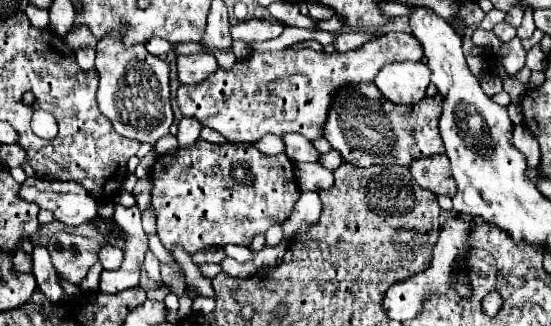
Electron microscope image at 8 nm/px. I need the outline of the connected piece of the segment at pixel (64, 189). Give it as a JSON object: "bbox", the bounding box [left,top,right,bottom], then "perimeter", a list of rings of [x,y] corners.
{"bbox":[20,177,98,225],"perimeter":[[[28,177],[20,185],[20,197],[54,213],[64,225],[82,225],[98,217],[96,199],[74,181],[44,181]]]}

